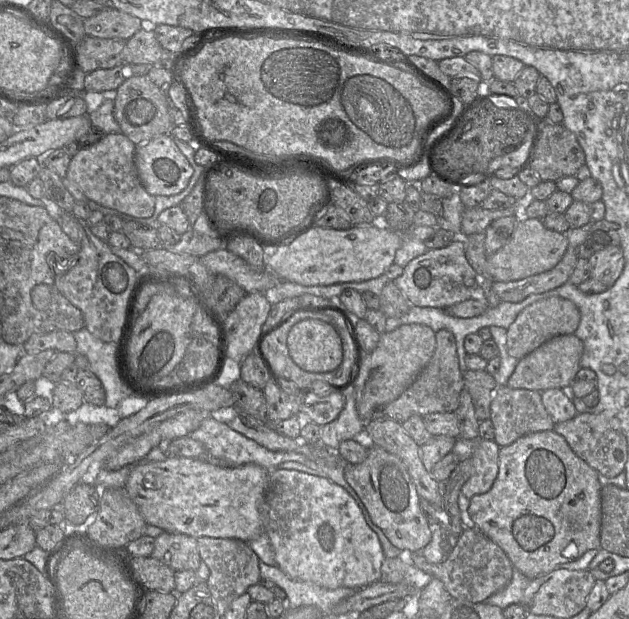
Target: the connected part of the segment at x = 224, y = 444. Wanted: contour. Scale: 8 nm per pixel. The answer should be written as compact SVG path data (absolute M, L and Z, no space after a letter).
M211 416L206 417L200 423L199 427L192 431L188 436L201 442L211 456L226 463L222 464L222 466L234 467L252 463L259 465L266 470L273 470L283 462L297 461L307 467L318 469L316 463L302 454L289 451L271 451L232 429L226 423L217 421Z

